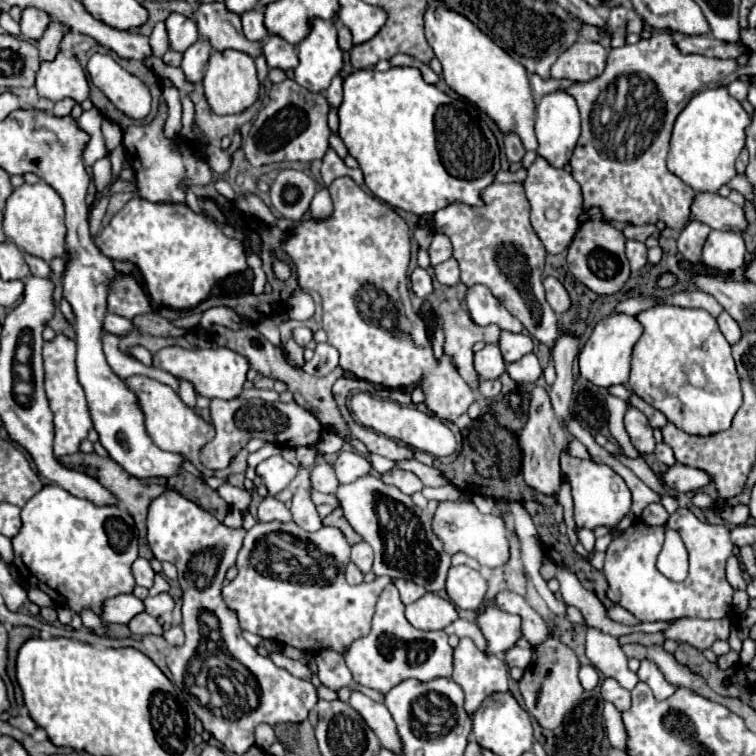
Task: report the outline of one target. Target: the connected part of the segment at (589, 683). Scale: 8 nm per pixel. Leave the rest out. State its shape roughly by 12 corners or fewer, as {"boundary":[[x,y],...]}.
{"boundary":[[588,665],[580,669],[584,689],[594,689],[600,683],[598,671]]}

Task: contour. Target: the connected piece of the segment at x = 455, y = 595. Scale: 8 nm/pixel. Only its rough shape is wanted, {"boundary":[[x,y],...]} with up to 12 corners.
{"boundary":[[468,565],[450,567],[446,593],[456,607],[478,611],[486,579]]}

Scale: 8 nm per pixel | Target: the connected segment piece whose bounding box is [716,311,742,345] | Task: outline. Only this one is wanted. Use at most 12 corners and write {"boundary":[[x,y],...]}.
{"boundary":[[726,313],[716,323],[730,345],[742,337],[738,323]]}

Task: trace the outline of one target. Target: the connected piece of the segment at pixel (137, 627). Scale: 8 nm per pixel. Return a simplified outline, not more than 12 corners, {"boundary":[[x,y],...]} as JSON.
{"boundary":[[138,613],[128,629],[132,635],[162,635],[162,625]]}

